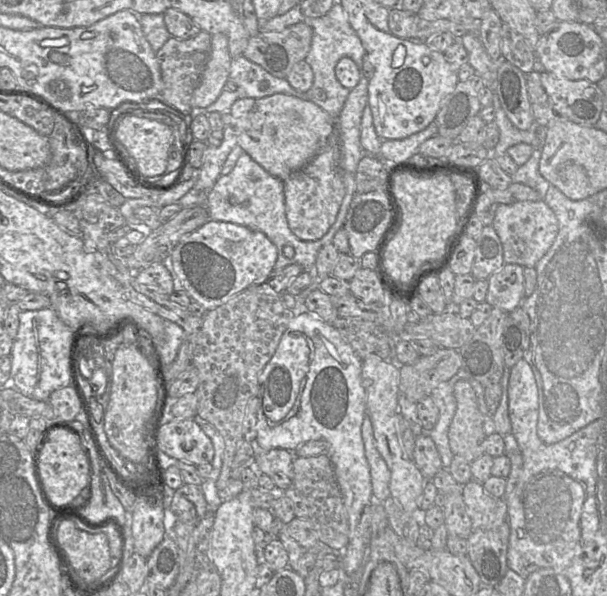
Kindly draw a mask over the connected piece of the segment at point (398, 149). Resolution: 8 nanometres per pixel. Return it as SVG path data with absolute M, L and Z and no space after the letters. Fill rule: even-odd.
M431 123L424 130L400 140L382 140L379 158L385 163L397 163L407 161L411 156L418 153L419 146L437 135L436 123Z

